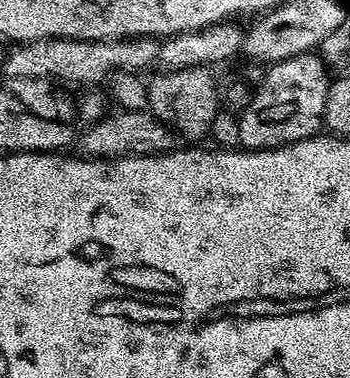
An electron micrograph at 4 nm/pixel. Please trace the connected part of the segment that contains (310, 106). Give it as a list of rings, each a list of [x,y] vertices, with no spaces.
[[[310,52],[270,65],[264,80],[253,91],[253,102],[238,113],[240,145],[247,150],[284,148],[286,144],[320,135],[330,85],[328,67],[318,55]]]

